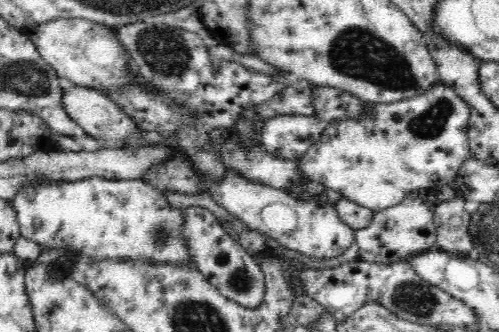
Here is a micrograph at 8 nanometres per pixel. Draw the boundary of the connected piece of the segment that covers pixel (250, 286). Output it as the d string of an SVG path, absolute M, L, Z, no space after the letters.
M190 206L183 210L184 220L180 235L184 238L188 255L192 257L194 265L223 296L249 309L259 307L267 290L267 272L264 265L249 255L238 240L234 240L225 231L219 219L209 209Z

